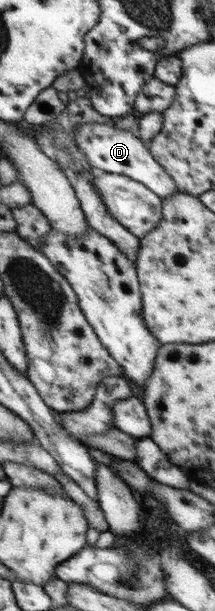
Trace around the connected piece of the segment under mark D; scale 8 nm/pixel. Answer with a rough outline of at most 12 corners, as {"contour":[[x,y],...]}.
{"contour":[[81,124],[73,141],[99,172],[159,198],[177,185],[147,143],[114,124]]}

